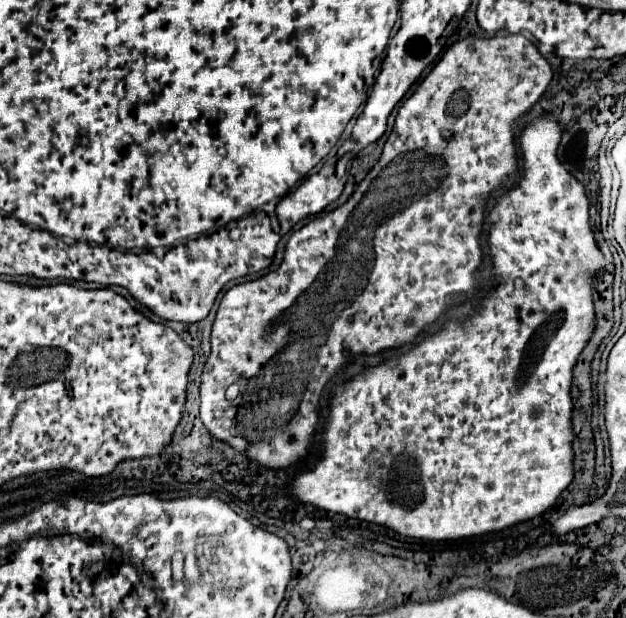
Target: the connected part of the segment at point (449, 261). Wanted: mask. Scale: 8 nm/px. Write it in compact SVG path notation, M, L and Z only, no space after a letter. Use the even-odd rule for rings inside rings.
M523 35L493 37L493 39L469 36L463 41L453 43L443 53L443 57L431 69L431 73L415 89L415 93L401 105L397 119L395 119L395 127L383 147L381 159L357 185L353 195L335 211L327 213L325 217L313 219L311 223L295 231L285 247L285 259L279 265L279 269L269 271L267 275L255 281L239 283L223 295L215 323L213 323L211 355L205 363L203 379L201 379L201 421L213 437L231 445L235 451L243 453L247 459L257 461L261 467L267 467L267 469L287 469L287 467L301 463L309 455L309 445L317 429L321 393L325 385L347 366L347 361L359 354L377 355L383 349L397 349L405 343L411 343L427 325L435 323L445 313L445 305L449 307L451 301L455 301L457 297L463 299L463 297L477 295L477 287L479 287L477 275L483 263L483 251L481 251L479 239L483 231L485 203L489 201L493 189L497 189L507 177L517 173L517 149L515 149L513 125L521 115L525 115L541 99L547 85L551 83L551 77L553 77L551 65L541 57L537 47ZM231 383L239 385L239 395L235 403L229 403L225 399L225 391ZM245 397L267 397L267 399L249 403Z

